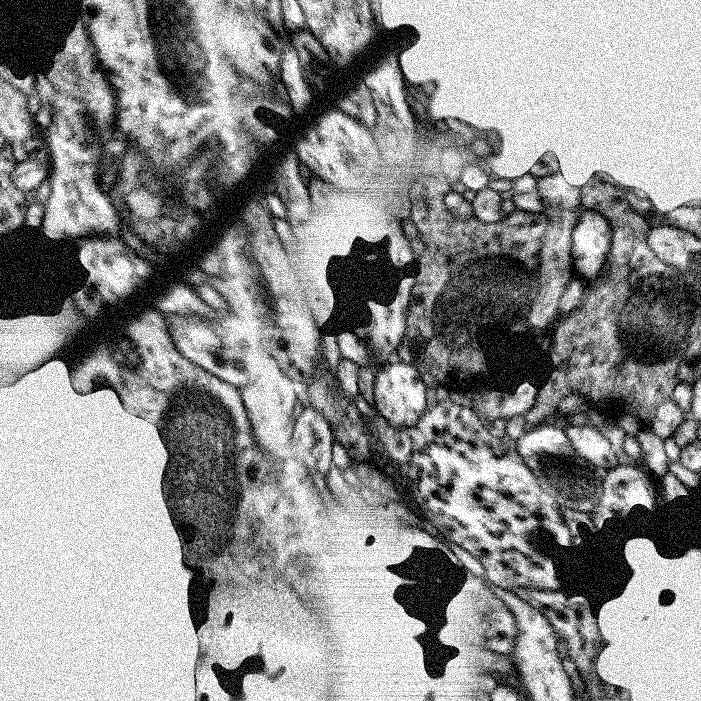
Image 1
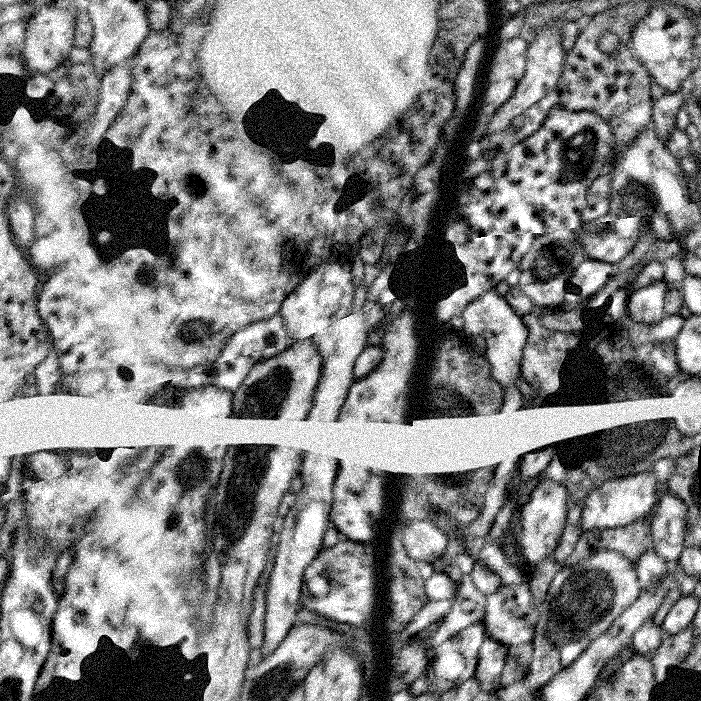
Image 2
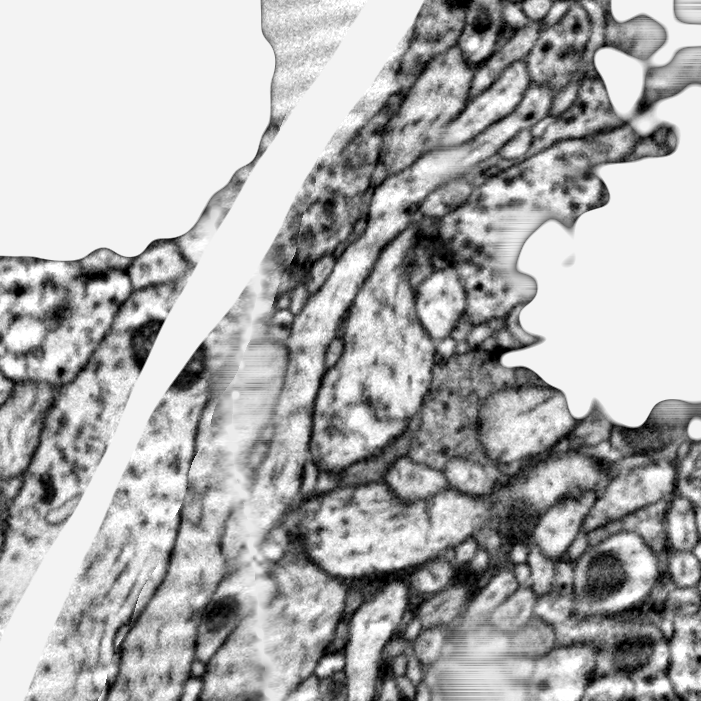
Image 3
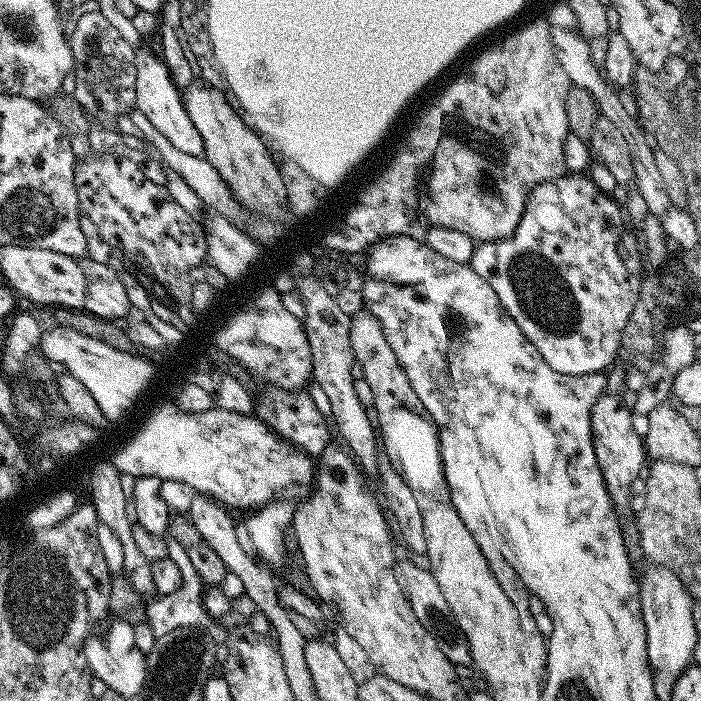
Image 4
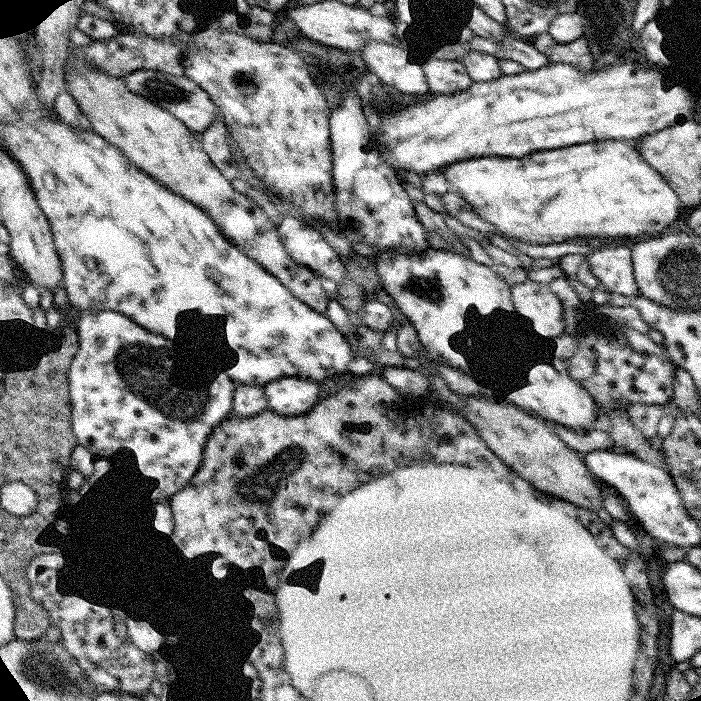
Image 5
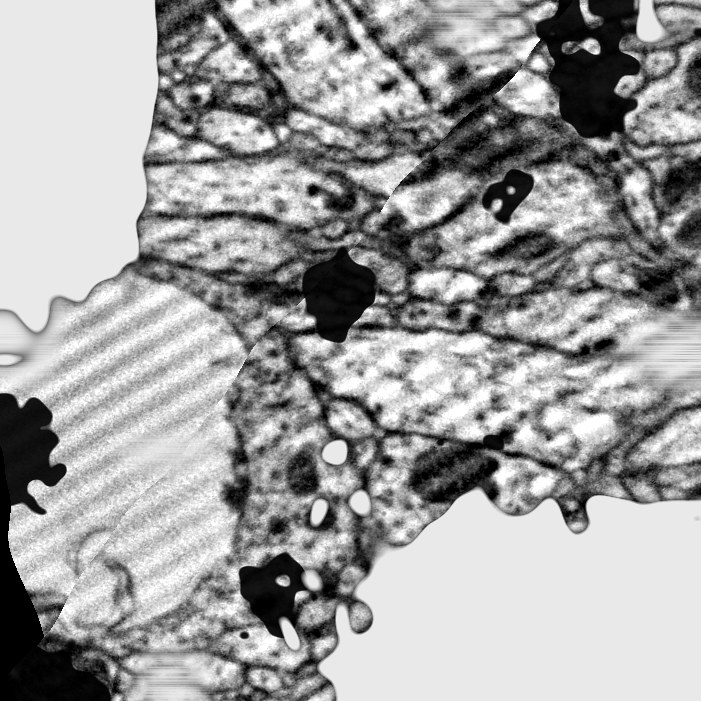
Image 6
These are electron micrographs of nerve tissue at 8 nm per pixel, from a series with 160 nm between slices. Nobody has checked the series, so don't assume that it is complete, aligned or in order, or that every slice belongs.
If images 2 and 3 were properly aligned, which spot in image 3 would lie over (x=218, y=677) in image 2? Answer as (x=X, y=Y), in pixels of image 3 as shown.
(x=185, y=595)

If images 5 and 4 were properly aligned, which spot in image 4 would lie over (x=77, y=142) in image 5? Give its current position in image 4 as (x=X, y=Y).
(x=542, y=562)

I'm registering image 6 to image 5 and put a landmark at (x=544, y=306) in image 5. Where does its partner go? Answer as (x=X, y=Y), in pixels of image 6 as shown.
(x=249, y=133)

